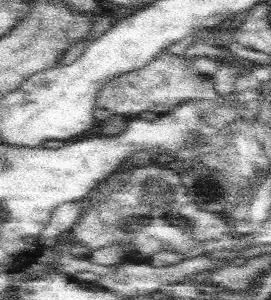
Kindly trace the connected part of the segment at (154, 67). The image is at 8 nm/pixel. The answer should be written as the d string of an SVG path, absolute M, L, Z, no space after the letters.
M163 49L143 69L135 69L131 73L119 75L113 81L107 81L105 87L95 97L93 119L97 121L97 125L109 125L109 121L115 117L129 121L129 119L137 119L141 113L165 115L185 101L215 103L219 99L219 93L215 91L213 75L199 73L197 69L193 69L195 59L197 57L189 59L185 55L171 55Z

